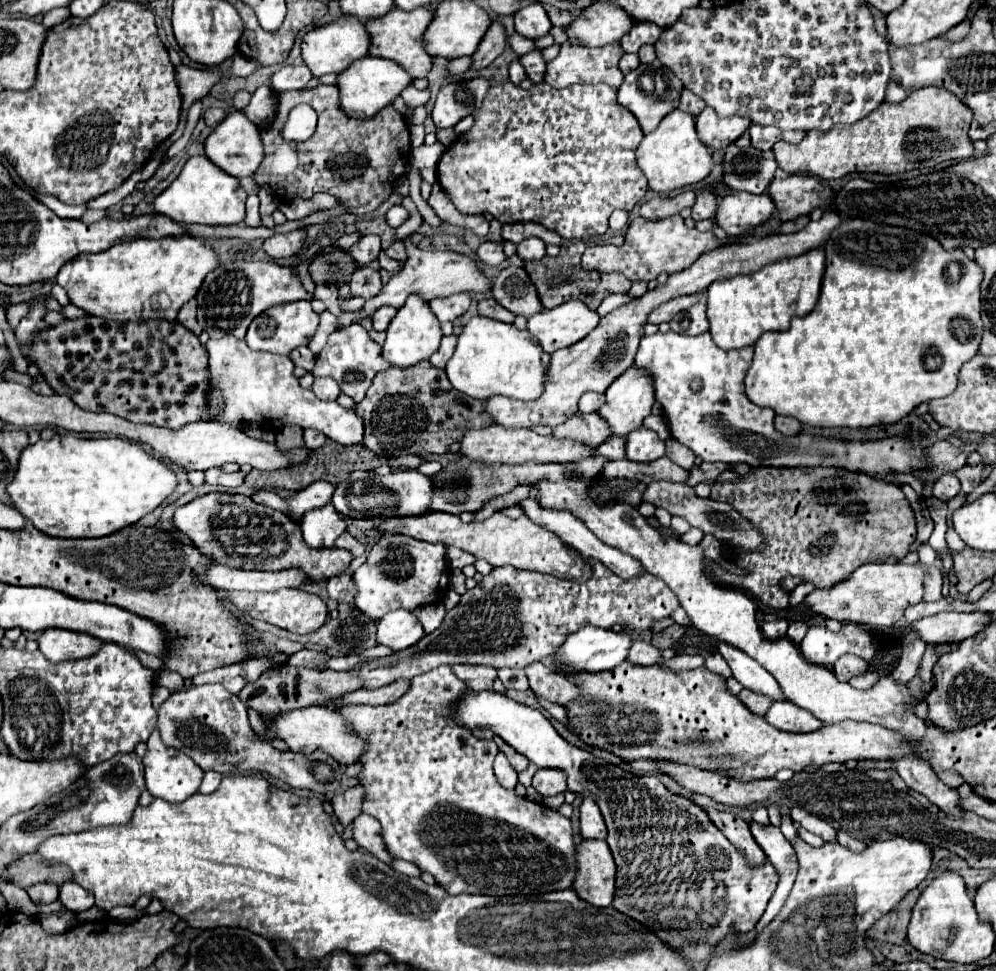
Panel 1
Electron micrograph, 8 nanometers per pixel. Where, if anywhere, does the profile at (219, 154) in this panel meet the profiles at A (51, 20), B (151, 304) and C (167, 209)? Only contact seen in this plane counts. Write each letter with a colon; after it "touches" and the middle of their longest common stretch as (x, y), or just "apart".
A: apart
B: apart
C: touches (220, 167)

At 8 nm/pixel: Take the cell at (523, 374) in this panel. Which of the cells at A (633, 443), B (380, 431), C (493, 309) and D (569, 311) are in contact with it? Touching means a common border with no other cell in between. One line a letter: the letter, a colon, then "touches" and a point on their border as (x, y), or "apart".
A: apart
B: touches (457, 389)
C: touches (495, 319)
D: touches (537, 342)

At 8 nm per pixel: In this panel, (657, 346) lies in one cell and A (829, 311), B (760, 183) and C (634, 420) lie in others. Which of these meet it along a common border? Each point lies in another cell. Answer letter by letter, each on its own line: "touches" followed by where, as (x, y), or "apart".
A: touches (745, 392)
B: apart
C: touches (650, 380)

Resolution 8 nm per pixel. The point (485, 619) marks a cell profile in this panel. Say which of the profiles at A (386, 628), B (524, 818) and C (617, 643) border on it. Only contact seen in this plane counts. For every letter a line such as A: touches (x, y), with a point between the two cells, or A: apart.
A: touches (410, 645)
B: touches (431, 669)
C: touches (573, 632)

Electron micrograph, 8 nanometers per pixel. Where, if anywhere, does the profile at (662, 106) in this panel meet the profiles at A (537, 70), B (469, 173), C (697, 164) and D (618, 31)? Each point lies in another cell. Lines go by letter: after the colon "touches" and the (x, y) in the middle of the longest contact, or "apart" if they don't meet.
A: apart
B: touches (630, 112)
C: touches (661, 120)
D: apart

